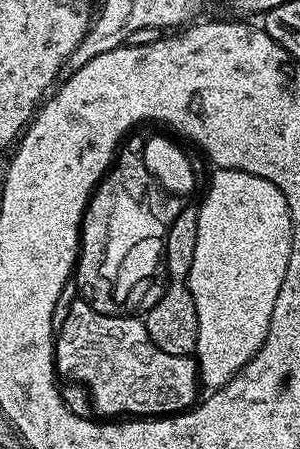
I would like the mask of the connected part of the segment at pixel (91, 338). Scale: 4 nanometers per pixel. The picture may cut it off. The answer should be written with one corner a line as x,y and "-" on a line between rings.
75,300
59,321
54,359
68,380
89,385
88,396
99,415
158,418
179,414
197,401
199,369
191,355
172,355
160,350
140,318
96,312
86,300

